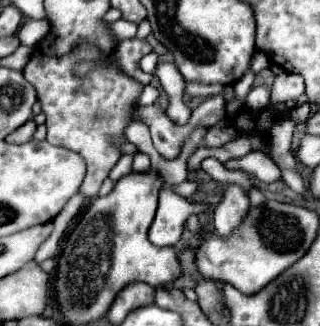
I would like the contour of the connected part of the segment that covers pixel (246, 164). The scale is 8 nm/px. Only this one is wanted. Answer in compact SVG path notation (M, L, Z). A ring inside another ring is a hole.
M253 151L241 159L231 159L225 163L227 169L241 169L245 173L251 173L261 183L275 183L281 179L279 167L261 151Z

